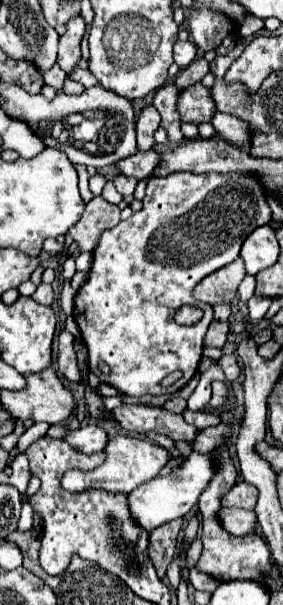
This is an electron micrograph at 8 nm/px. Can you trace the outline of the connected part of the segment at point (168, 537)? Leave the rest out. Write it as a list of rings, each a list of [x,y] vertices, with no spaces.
[[[182,518],[177,522],[166,522],[166,526],[158,526],[158,530],[150,532],[150,540],[148,540],[148,556],[158,572],[160,578],[166,576],[166,568],[172,562],[174,550],[176,550],[176,538],[178,538],[178,530],[184,524]]]

